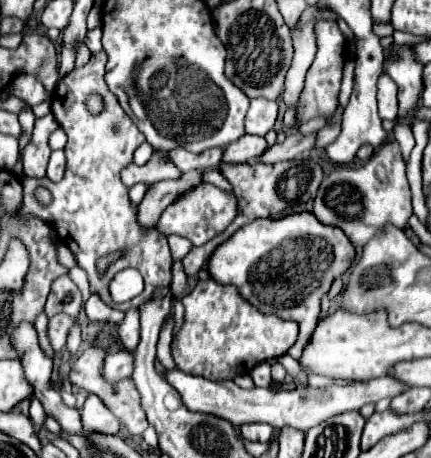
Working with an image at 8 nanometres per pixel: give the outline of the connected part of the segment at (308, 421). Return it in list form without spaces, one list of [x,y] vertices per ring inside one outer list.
[[[166,371],[164,379],[180,393],[184,405],[188,411],[196,413],[208,413],[208,415],[218,415],[220,419],[228,419],[234,425],[244,425],[244,423],[268,423],[272,427],[296,427],[300,431],[308,431],[316,423],[322,423],[324,419],[330,419],[338,413],[344,411],[354,411],[360,409],[366,403],[376,403],[384,397],[396,397],[408,387],[392,377],[380,377],[380,379],[370,379],[368,383],[352,383],[344,387],[326,387],[326,389],[284,389],[278,393],[272,393],[270,389],[254,387],[254,389],[240,389],[234,381],[208,381],[200,375],[188,375],[184,371]]]

